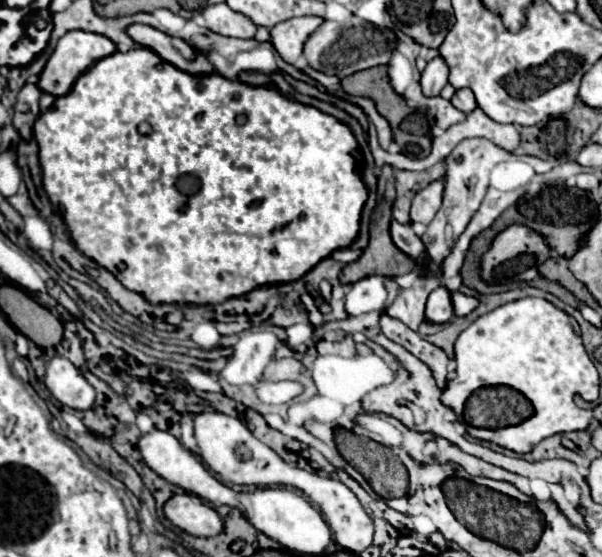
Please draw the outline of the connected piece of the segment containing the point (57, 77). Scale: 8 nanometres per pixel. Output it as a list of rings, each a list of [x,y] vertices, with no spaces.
[[[69,31],[69,33],[65,33],[59,39],[59,43],[57,43],[51,59],[47,61],[47,65],[45,65],[45,69],[43,69],[37,85],[45,93],[55,95],[55,97],[61,97],[61,95],[65,95],[65,93],[71,91],[75,79],[83,71],[87,71],[95,61],[99,61],[99,59],[103,59],[103,57],[115,53],[115,51],[117,51],[117,45],[109,37],[105,37],[105,35],[87,33],[87,31]]]

